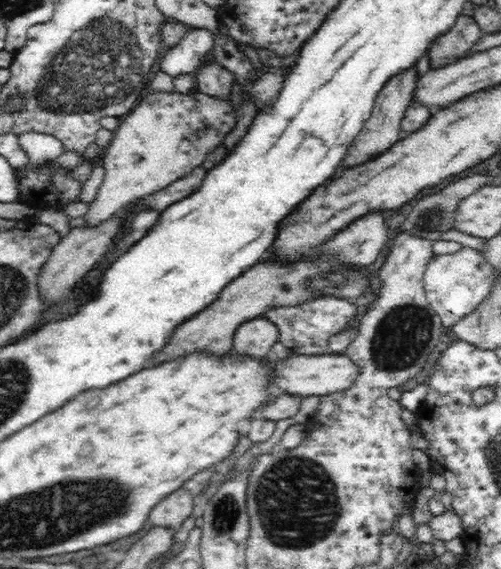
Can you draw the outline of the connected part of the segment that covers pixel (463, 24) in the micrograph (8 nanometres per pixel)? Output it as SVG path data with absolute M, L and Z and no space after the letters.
M461 16L447 33L433 42L428 52L430 68L444 68L470 56L472 47L482 36L483 32L473 17Z

